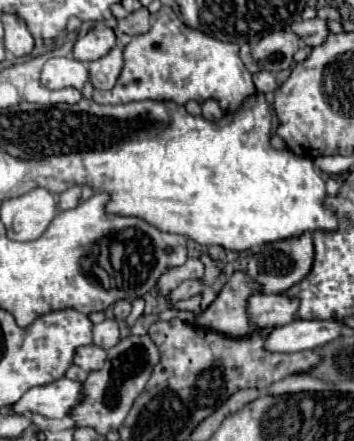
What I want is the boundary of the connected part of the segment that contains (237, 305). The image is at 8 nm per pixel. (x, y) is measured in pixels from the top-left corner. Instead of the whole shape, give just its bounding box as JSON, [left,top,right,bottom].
[196,270,260,338]

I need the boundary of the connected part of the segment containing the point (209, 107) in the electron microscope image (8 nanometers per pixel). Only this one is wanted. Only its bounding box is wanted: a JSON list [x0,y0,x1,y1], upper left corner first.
[202,100,224,120]

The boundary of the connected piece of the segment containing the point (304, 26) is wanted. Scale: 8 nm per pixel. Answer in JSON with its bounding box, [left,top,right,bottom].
[292,18,330,48]

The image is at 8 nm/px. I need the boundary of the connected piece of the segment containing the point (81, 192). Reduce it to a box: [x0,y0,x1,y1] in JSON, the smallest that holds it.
[58,186,94,210]

